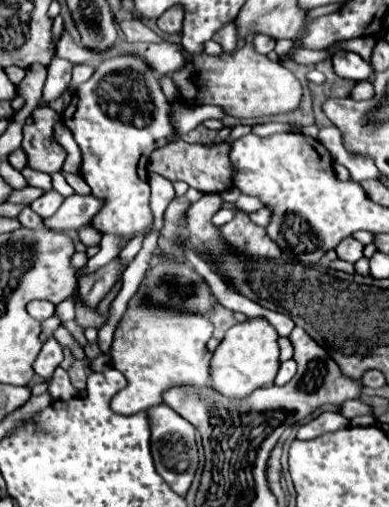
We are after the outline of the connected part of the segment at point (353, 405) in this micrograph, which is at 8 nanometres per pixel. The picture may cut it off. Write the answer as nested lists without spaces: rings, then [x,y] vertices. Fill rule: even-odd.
[[[359,399],[345,401],[345,405],[341,405],[337,411],[339,411],[343,417],[347,417],[347,419],[353,419],[353,417],[357,417],[357,415],[371,415],[371,407],[363,405]]]

